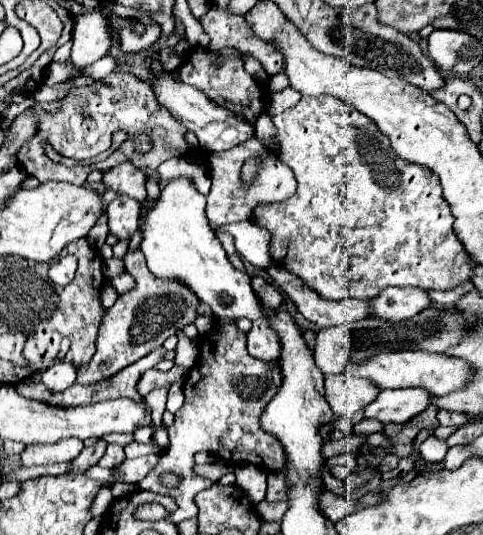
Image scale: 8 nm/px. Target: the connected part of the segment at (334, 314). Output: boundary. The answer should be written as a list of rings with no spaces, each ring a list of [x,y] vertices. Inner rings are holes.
[[[277,264],[267,268],[271,282],[297,306],[297,310],[319,328],[341,326],[345,322],[357,322],[371,314],[371,304],[365,300],[325,300],[317,292],[309,290],[293,274],[277,268]]]

